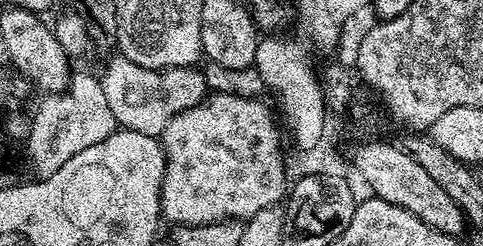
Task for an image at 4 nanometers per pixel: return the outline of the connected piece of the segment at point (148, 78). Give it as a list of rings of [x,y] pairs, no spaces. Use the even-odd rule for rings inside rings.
[[[119,54],[109,58],[98,89],[106,96],[107,105],[121,129],[155,137],[164,132],[170,118],[203,103],[208,94],[203,71],[197,67],[147,68]]]

